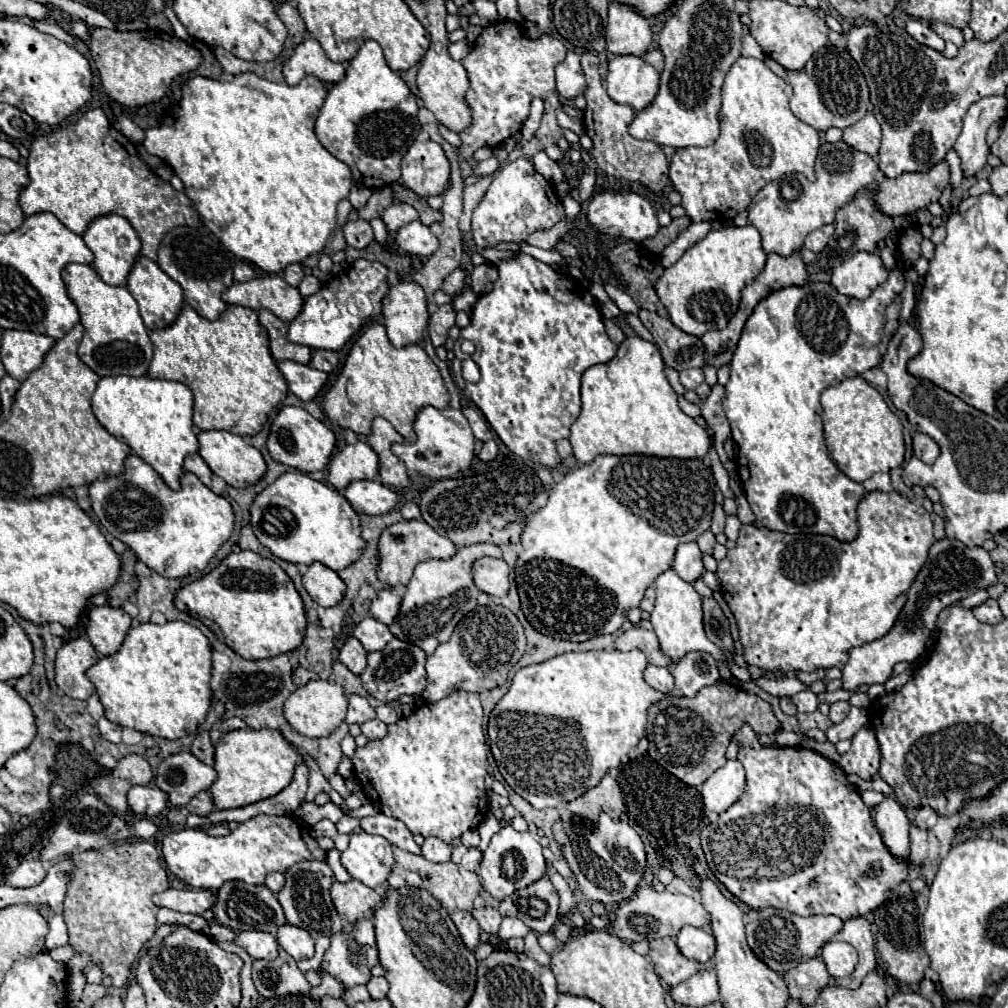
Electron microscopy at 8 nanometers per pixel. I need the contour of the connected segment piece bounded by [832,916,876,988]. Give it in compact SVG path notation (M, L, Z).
M862 916L846 920L844 928L834 938L852 944L860 954L860 962L848 978L836 978L832 980L832 984L840 984L846 988L858 988L864 976L876 968L876 948L874 948L876 938L872 934L872 924Z

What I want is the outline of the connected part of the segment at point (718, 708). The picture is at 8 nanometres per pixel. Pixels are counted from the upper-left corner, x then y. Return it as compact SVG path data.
M720 680L704 686L694 698L674 696L648 708L648 754L682 782L700 786L726 764L726 748L742 724L750 724L758 734L776 732L780 726L768 702Z

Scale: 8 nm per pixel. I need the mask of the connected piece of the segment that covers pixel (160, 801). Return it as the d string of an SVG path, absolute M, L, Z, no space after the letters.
M132 786L128 792L128 806L138 816L156 816L166 808L168 796L156 786Z

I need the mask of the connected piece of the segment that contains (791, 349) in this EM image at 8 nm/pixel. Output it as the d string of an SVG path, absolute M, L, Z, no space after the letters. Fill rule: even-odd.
M894 268L890 278L880 284L866 300L842 296L832 284L816 282L806 286L788 286L772 292L758 302L746 320L738 348L730 362L730 380L724 386L724 412L732 426L732 440L738 446L734 458L748 504L768 530L786 534L828 534L840 542L852 542L858 534L857 506L866 488L848 476L830 458L820 418L822 390L844 378L858 376L874 368L880 360L880 340L886 324L886 306L902 292L904 270Z

